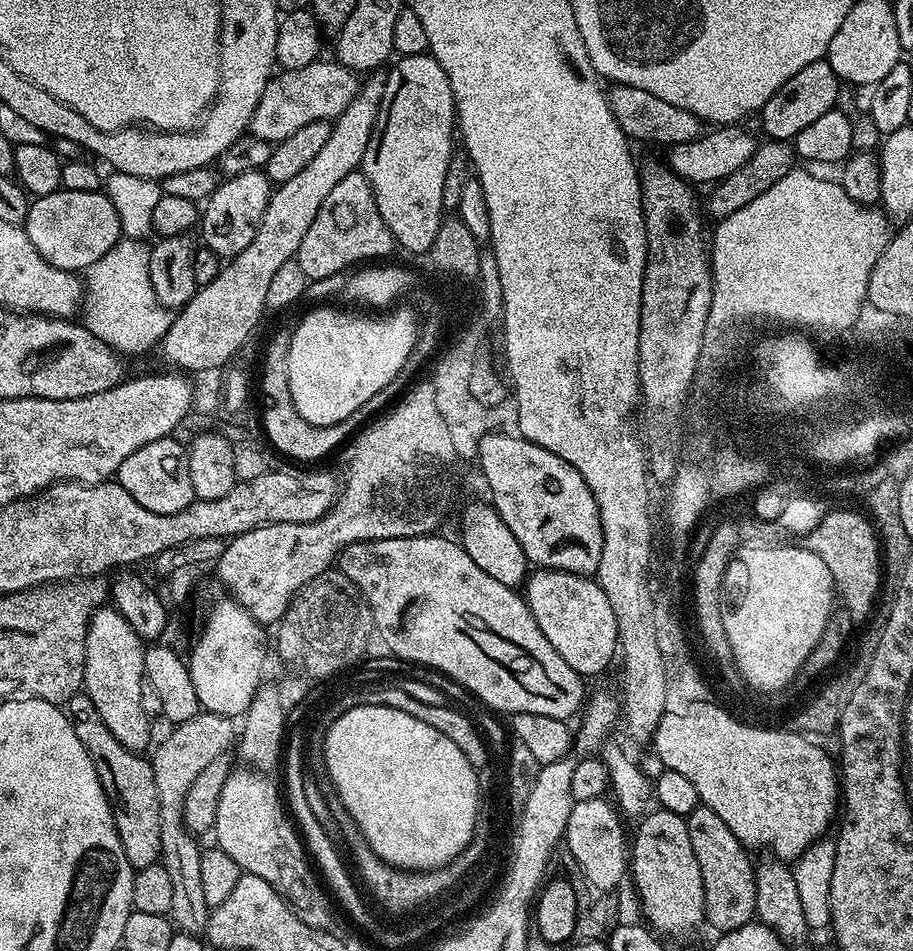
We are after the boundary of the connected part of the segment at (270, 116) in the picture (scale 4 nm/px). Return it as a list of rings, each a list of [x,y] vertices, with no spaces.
[[[317,58],[310,66],[302,66],[302,70],[280,70],[273,75],[254,112],[251,135],[259,140],[279,142],[302,130],[302,126],[335,120],[350,106],[362,87],[357,73],[324,59]]]

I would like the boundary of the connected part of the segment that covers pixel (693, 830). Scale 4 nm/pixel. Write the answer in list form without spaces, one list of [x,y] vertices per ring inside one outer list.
[[[699,807],[688,817],[690,846],[694,846],[694,858],[702,870],[702,886],[706,894],[704,919],[713,924],[717,933],[738,930],[753,923],[756,914],[756,869],[751,860],[749,849],[740,844],[738,838],[714,810]]]

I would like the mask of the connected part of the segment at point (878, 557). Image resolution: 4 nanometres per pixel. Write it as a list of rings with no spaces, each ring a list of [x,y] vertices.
[[[840,508],[837,512],[825,511],[817,528],[806,536],[807,548],[818,554],[822,562],[826,562],[826,570],[830,570],[835,591],[839,599],[840,596],[844,599],[841,600],[842,607],[848,611],[853,622],[860,622],[866,619],[872,610],[874,612],[876,595],[879,597],[882,592],[882,553],[878,533],[871,519],[863,511],[860,512],[851,512],[848,508]]]

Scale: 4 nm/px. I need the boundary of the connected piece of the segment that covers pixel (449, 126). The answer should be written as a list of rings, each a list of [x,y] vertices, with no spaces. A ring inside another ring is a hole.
[[[431,54],[400,56],[396,61],[396,65],[391,65],[392,73],[384,80],[378,122],[374,122],[374,134],[370,134],[370,146],[366,146],[362,171],[372,187],[378,214],[382,214],[382,222],[386,222],[397,245],[408,252],[428,254],[434,246],[434,238],[438,238],[438,230],[446,212],[442,190],[454,151],[452,136],[454,140],[458,128],[456,103],[446,78],[446,70],[442,70],[442,66]]]

